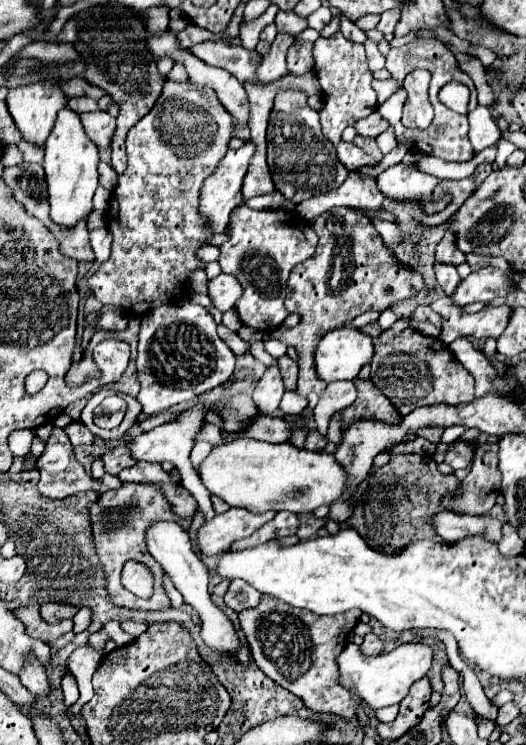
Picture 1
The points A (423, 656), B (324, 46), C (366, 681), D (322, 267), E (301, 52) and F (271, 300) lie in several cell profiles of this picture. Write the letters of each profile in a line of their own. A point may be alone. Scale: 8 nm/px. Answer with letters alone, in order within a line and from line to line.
A C
B
D
E
F

